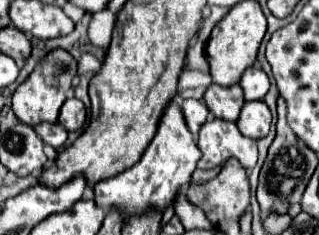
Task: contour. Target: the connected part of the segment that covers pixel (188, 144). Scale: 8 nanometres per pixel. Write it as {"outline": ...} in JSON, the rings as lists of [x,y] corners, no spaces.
{"outline":[[[168,103],[158,131],[146,151],[142,153],[140,161],[134,163],[130,169],[102,179],[94,185],[94,201],[100,209],[116,209],[124,215],[124,219],[146,215],[146,213],[164,213],[170,205],[174,205],[176,195],[192,181],[192,173],[196,169],[196,163],[200,159],[200,149],[196,147],[196,141],[192,133],[188,131],[182,111],[176,103]]]}

